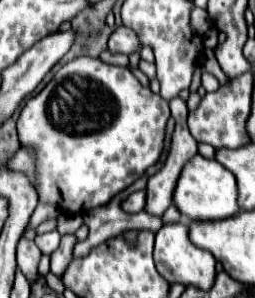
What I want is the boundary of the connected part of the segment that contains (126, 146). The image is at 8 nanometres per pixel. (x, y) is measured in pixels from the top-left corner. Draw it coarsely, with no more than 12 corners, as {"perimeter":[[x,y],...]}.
{"perimeter":[[69,61],[17,119],[39,201],[107,205],[159,159],[169,103]]}

